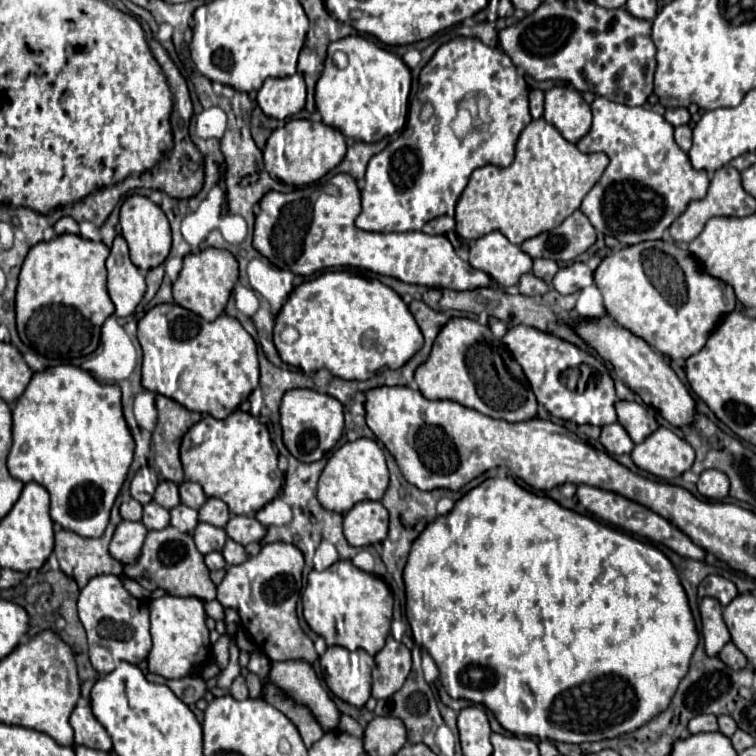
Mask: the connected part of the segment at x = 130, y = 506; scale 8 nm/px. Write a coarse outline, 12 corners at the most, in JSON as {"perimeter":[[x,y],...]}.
{"perimeter":[[137,500],[123,502],[119,512],[125,520],[141,520]]}

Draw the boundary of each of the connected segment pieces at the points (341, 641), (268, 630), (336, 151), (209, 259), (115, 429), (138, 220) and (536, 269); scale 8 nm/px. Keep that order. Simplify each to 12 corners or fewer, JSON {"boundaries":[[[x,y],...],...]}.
{"boundaries":[[[337,560],[311,570],[303,618],[327,646],[375,656],[393,596]],[[265,544],[217,600],[271,660],[319,654],[297,620],[305,560]],[[289,120],[267,140],[271,178],[307,186],[333,170],[345,136]],[[205,248],[183,258],[173,298],[211,322],[235,282],[235,256]],[[59,364],[13,408],[9,474],[103,534],[135,442],[117,384]],[[133,194],[121,204],[131,262],[147,272],[171,250],[163,210]],[[547,258],[533,260],[533,274],[551,282],[559,266]]]}

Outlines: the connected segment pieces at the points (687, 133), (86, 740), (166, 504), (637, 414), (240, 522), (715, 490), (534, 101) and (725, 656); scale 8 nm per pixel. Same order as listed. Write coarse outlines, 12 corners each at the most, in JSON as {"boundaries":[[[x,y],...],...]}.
{"boundaries":[[[675,128],[675,142],[683,152],[691,148],[691,128]],[[85,698],[69,722],[75,746],[111,750],[111,738]],[[159,482],[153,500],[171,510],[179,506],[175,482]],[[617,400],[619,424],[635,444],[655,430],[645,406]],[[231,516],[225,532],[247,546],[265,536],[253,516]],[[705,470],[697,490],[703,498],[723,500],[729,478],[719,470]],[[531,90],[531,116],[543,116],[543,92]],[[733,642],[725,644],[719,658],[733,670],[743,670],[747,658]]]}

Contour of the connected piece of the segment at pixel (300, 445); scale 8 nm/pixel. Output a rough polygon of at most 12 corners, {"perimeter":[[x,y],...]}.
{"perimeter":[[313,388],[281,402],[283,444],[321,460],[343,434],[343,404]]}

